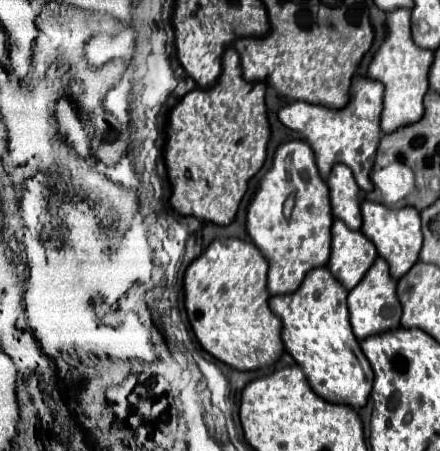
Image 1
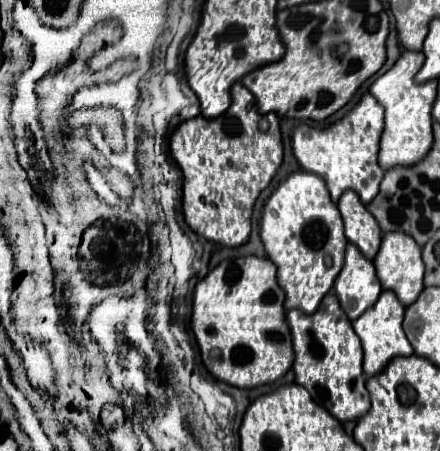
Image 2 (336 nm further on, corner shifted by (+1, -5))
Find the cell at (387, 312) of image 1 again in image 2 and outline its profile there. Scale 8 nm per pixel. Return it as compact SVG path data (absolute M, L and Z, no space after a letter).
M384 290L376 302L376 306L372 306L372 310L368 310L366 314L362 314L356 322L352 322L354 332L358 334L358 338L362 340L362 350L364 350L364 360L362 360L362 368L366 376L374 376L380 370L384 370L384 366L398 356L412 356L414 350L402 330L402 318L404 318L404 306L402 302L390 292Z

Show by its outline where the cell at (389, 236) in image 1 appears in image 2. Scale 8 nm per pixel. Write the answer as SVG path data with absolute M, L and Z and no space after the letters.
M402 232L384 234L378 256L374 258L374 266L384 290L392 290L404 306L410 306L412 302L416 302L416 298L420 296L420 290L424 288L422 284L424 262L422 262L422 248L416 244L414 238Z

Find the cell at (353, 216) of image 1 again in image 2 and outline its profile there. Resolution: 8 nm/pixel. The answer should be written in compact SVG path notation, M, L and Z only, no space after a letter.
M352 190L342 194L342 198L338 202L338 210L344 220L348 242L356 244L368 260L374 260L374 256L380 248L380 242L382 242L382 230L376 224L374 216L366 210L366 206L360 202L358 194Z

